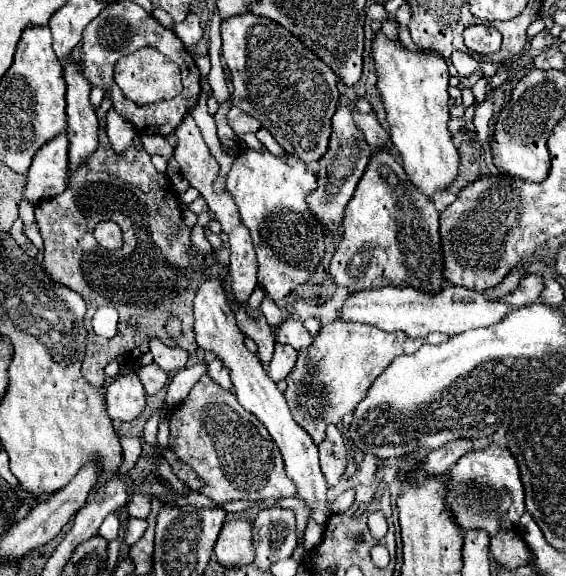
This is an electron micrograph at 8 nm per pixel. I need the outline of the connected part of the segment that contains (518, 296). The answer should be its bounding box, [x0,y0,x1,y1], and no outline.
[498,276,544,308]

